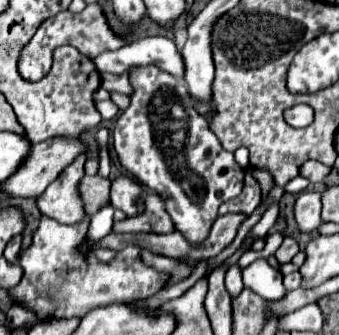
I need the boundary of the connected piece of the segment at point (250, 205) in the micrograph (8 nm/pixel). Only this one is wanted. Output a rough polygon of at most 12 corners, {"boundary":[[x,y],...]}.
{"boundary":[[251,175],[241,195],[223,203],[219,213],[249,213],[261,201],[259,183]]}

